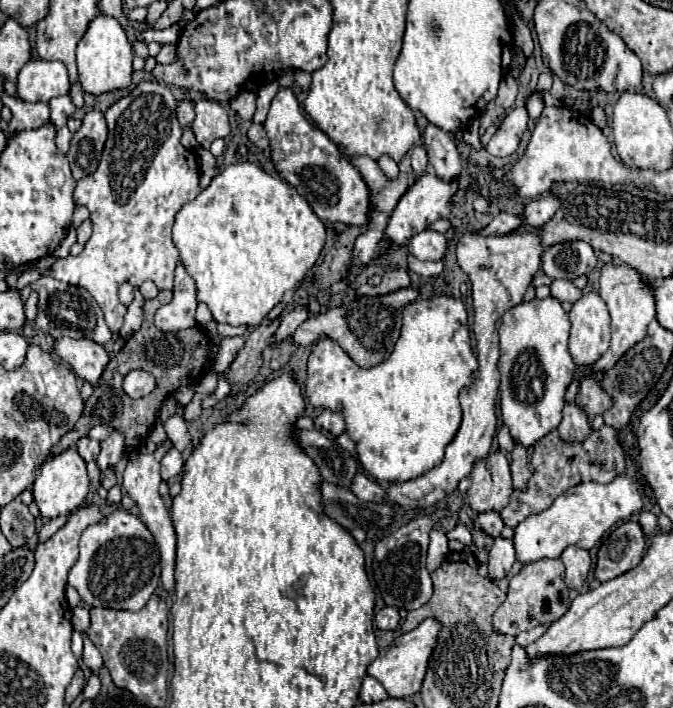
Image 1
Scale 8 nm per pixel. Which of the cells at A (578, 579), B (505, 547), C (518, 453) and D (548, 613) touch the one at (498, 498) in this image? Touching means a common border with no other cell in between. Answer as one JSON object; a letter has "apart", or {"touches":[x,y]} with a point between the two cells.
{"A":"apart","B":"apart","C":{"touches":[510,475]},"D":"apart"}

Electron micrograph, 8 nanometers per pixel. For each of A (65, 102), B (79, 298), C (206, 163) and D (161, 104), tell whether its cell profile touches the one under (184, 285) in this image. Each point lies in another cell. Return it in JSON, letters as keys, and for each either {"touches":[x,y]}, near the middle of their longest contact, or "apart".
{"A":"apart","B":"apart","C":"apart","D":{"touches":[174,276]}}

